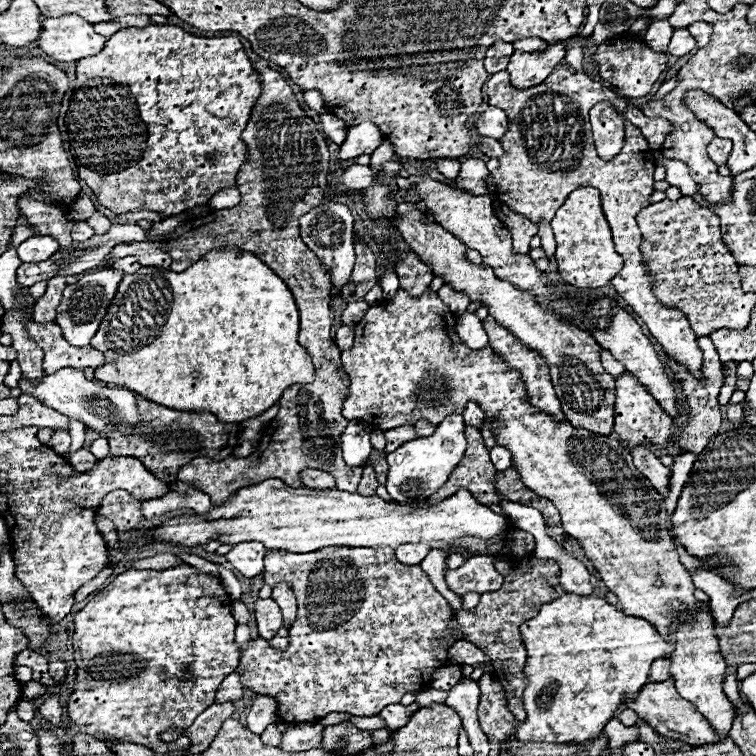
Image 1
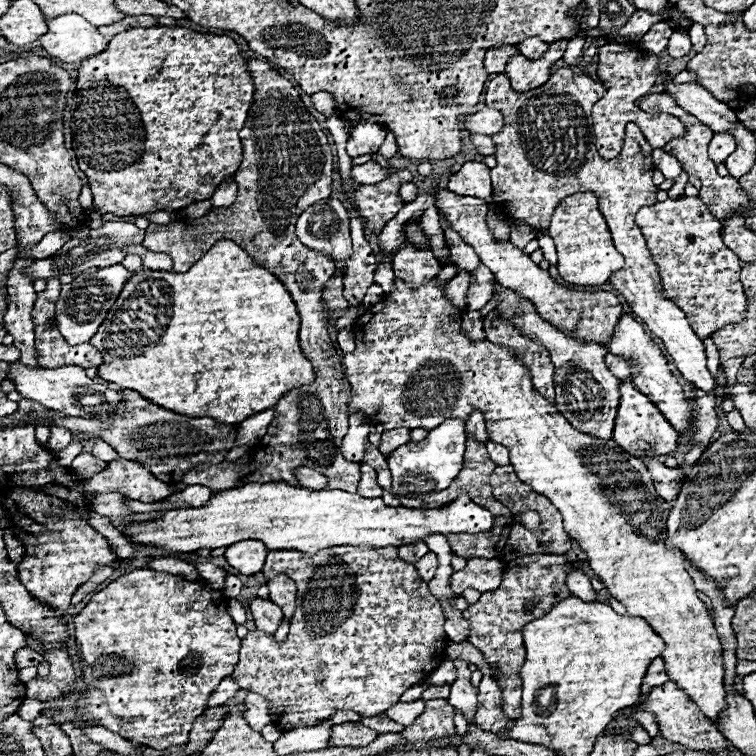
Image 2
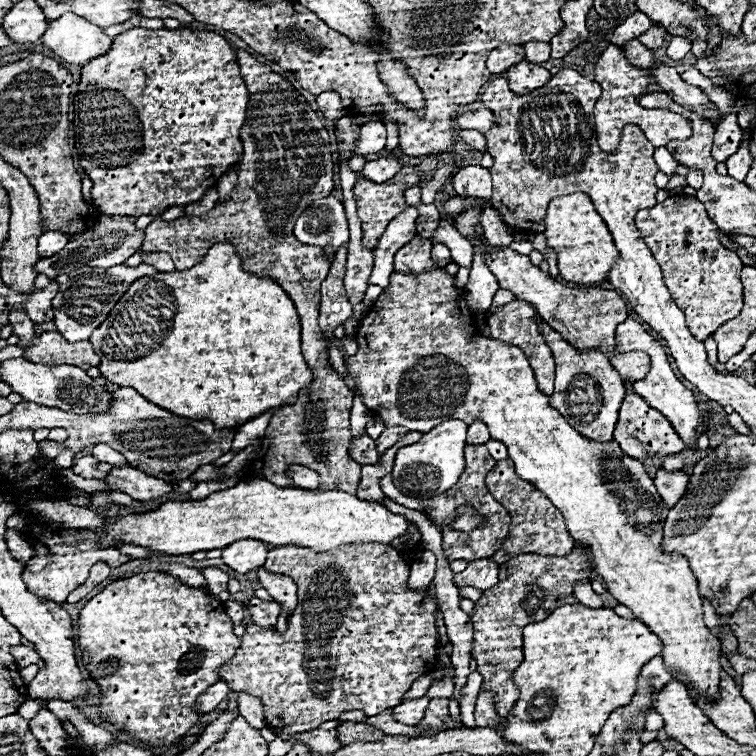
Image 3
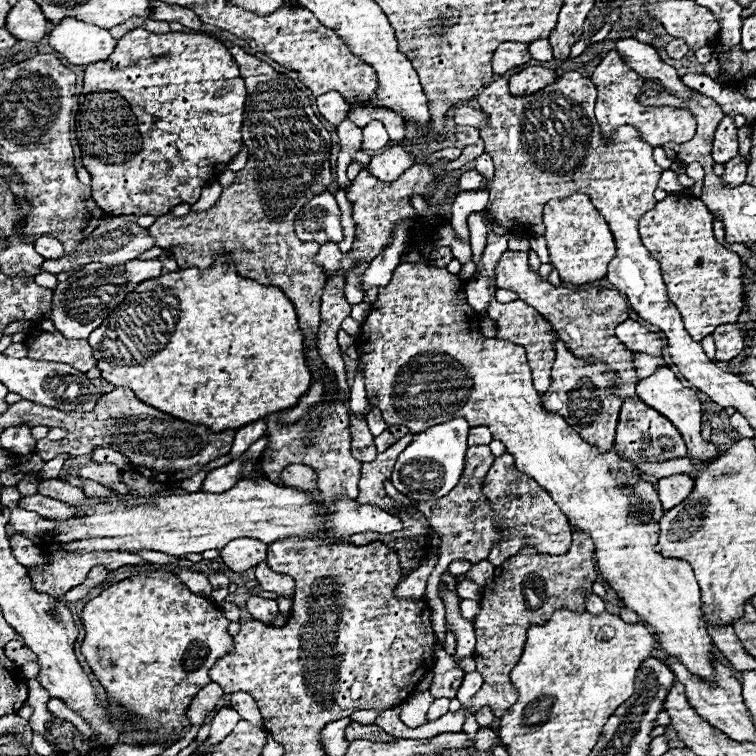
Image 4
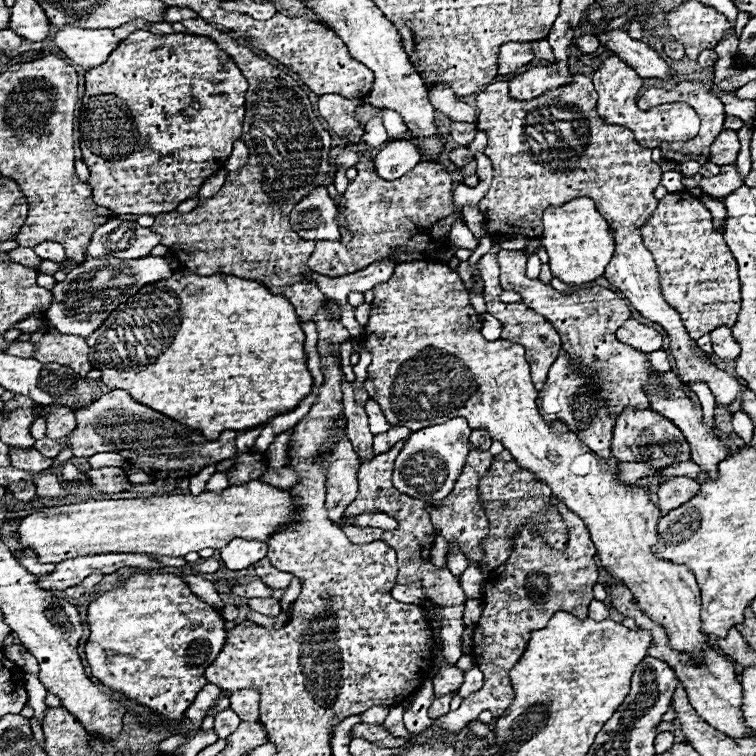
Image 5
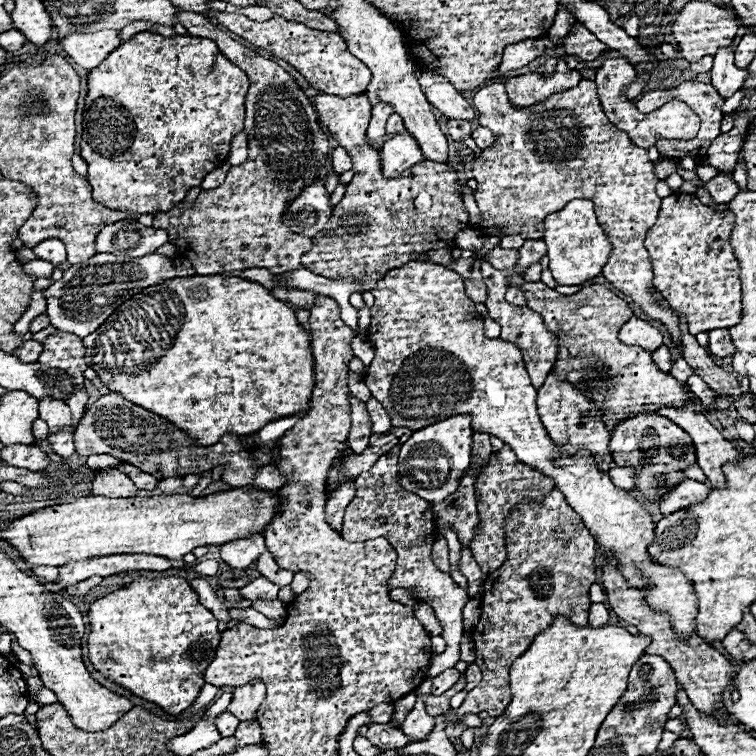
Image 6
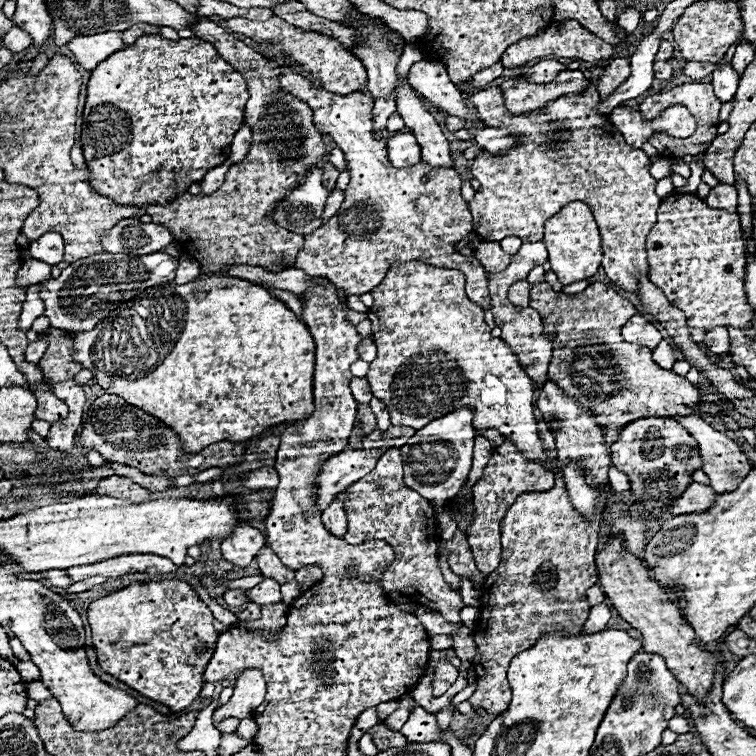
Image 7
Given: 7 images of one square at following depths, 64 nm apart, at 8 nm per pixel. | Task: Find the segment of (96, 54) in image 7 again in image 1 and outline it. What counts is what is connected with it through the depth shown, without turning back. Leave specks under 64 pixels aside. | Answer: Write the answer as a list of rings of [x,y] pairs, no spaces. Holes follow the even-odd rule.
[[[76,14],[42,20],[38,46],[58,62],[78,62],[98,54],[106,38],[94,32],[94,26]]]

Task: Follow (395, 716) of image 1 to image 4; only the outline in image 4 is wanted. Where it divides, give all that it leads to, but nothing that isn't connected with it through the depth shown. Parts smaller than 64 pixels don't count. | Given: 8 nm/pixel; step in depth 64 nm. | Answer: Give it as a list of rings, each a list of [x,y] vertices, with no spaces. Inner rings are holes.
[[[430,690],[424,692],[416,692],[414,696],[410,696],[402,706],[400,706],[400,720],[408,726],[408,728],[418,728],[422,724],[426,724],[426,712],[428,706],[432,704],[432,694]]]

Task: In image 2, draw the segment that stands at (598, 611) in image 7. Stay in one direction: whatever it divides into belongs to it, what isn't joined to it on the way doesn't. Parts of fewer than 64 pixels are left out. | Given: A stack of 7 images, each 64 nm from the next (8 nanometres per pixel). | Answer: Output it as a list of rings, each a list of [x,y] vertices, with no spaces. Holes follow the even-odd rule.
[[[576,568],[574,572],[570,572],[566,584],[568,584],[572,596],[576,596],[576,598],[580,598],[584,602],[596,602],[596,592],[594,592],[594,588],[590,584],[590,578],[582,570]]]

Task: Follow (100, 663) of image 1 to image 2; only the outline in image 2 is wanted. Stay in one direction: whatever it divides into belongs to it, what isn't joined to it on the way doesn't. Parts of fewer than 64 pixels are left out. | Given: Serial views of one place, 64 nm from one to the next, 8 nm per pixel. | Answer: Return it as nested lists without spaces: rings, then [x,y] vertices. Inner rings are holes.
[[[138,568],[126,576],[120,576],[114,582],[110,582],[104,590],[96,592],[92,596],[92,600],[82,608],[82,612],[74,618],[76,642],[80,646],[82,660],[84,660],[82,662],[84,664],[82,680],[86,682],[86,700],[88,700],[86,710],[76,710],[78,720],[88,726],[104,726],[104,728],[120,734],[126,740],[140,742],[142,746],[148,746],[154,750],[164,750],[170,746],[186,744],[192,724],[206,710],[206,700],[208,700],[210,692],[220,684],[220,680],[224,680],[228,676],[228,672],[232,672],[232,668],[236,664],[236,656],[238,656],[242,640],[236,636],[236,624],[230,618],[230,614],[226,612],[226,608],[228,608],[228,598],[222,592],[214,592],[206,582],[188,582],[188,580],[182,580],[180,576],[172,576],[168,572],[156,572],[156,570],[148,570],[148,568]]]

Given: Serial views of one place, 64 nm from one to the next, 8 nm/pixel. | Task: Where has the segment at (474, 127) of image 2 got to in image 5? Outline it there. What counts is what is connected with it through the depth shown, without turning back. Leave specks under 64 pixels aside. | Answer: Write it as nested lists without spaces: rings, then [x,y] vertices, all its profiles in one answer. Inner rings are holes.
[[[438,82],[438,84],[428,86],[428,98],[430,98],[432,106],[434,106],[438,112],[446,114],[448,118],[452,118],[452,120],[456,120],[456,122],[468,122],[468,124],[474,124],[474,122],[476,122],[476,116],[478,116],[476,110],[474,110],[470,104],[462,102],[462,100],[452,92],[452,88],[450,88],[448,84]]]

